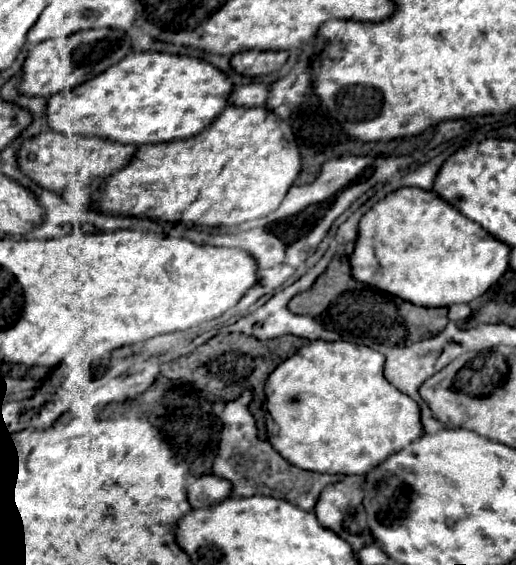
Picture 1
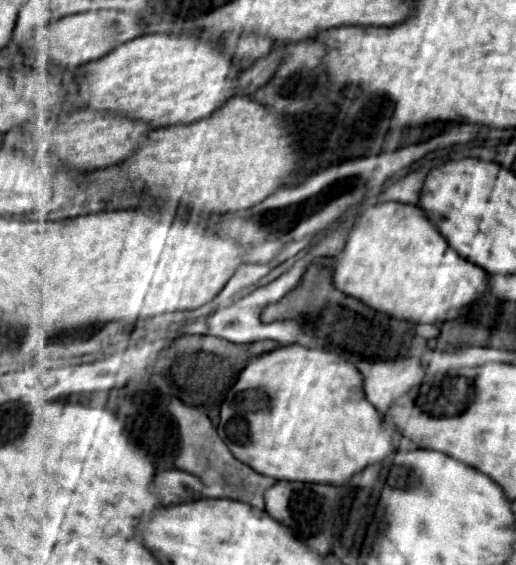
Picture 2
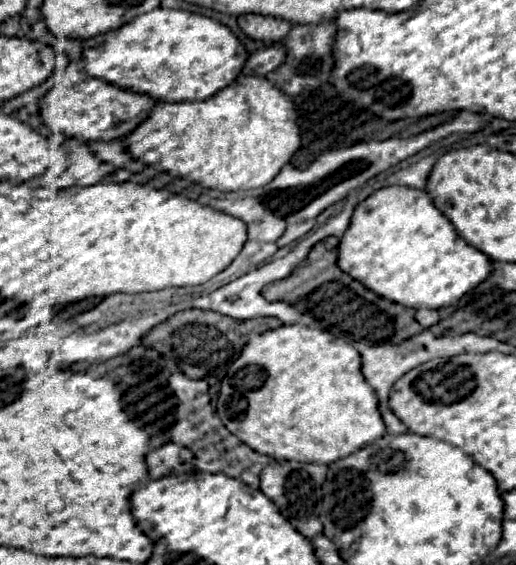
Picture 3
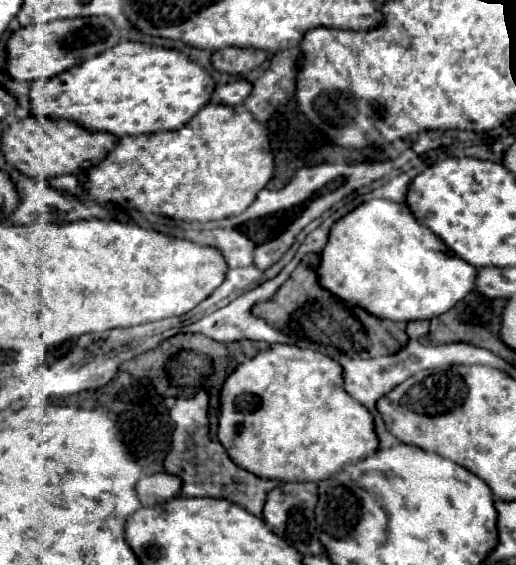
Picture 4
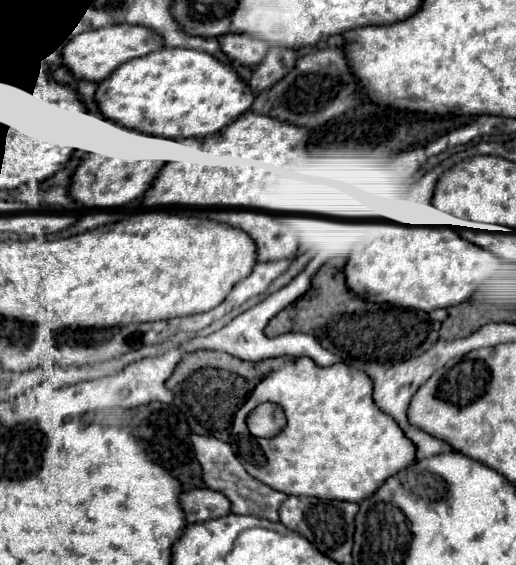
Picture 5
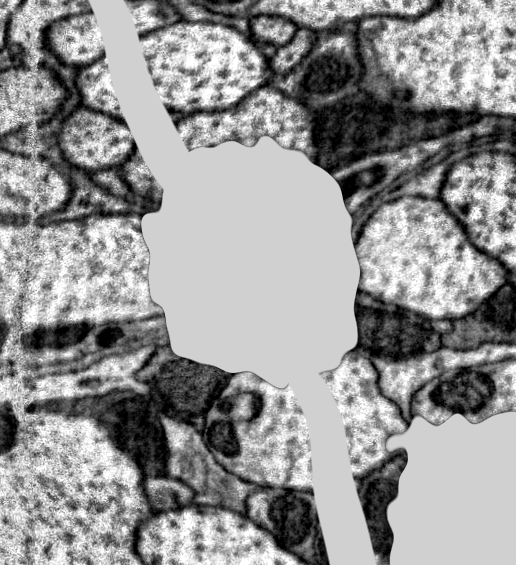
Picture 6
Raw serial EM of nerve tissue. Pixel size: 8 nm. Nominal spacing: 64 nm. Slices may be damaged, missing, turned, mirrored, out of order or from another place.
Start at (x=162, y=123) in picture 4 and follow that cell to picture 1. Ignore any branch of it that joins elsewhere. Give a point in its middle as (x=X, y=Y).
(x=152, y=98)

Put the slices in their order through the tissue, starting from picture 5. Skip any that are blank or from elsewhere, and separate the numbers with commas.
5, 6, 2, 3, 4, 1

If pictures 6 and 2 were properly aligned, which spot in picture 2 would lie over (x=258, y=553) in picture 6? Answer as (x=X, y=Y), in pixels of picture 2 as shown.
(x=276, y=546)

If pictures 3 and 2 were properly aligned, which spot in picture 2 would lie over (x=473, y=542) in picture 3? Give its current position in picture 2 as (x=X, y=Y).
(x=480, y=553)

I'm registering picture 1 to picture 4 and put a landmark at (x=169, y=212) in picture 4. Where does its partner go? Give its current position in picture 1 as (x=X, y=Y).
(x=203, y=214)

